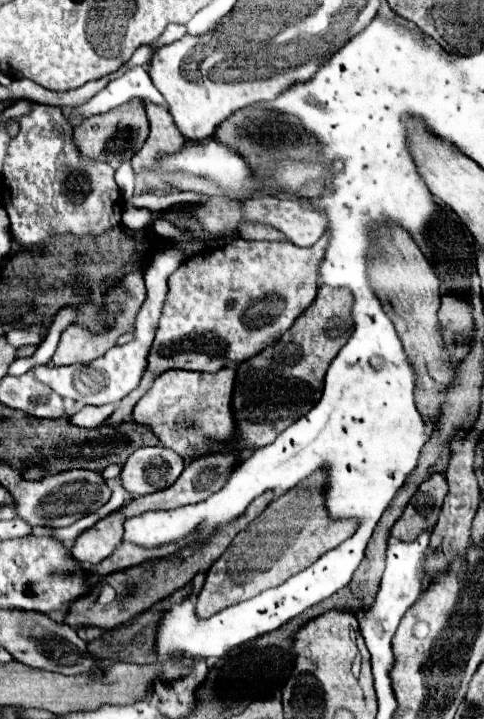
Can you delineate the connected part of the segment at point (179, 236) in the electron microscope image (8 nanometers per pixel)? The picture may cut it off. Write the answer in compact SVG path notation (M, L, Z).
M158 218L156 222L154 222L154 232L160 236L160 238L172 238L172 240L176 240L176 242L186 242L186 240L190 240L190 234L182 234L176 226L172 226L168 220L164 220L164 218Z

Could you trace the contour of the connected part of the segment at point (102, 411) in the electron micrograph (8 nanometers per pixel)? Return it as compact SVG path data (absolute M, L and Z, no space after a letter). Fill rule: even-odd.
M106 404L106 406L84 406L80 412L76 412L70 422L76 426L84 428L94 428L104 424L110 414L114 412L114 404Z

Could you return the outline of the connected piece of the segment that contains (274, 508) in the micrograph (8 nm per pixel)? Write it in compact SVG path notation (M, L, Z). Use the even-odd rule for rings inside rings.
M310 478L304 486L288 492L284 498L274 500L254 522L242 530L228 550L206 572L206 582L196 600L196 614L210 618L216 610L232 606L240 600L248 600L266 588L278 586L290 576L314 564L322 554L336 548L344 538L352 536L356 522L328 522L324 514L324 500L320 494L320 482Z

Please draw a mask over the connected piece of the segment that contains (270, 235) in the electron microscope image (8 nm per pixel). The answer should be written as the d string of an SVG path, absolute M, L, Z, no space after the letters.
M240 224L240 238L246 240L286 240L278 230L264 224Z

